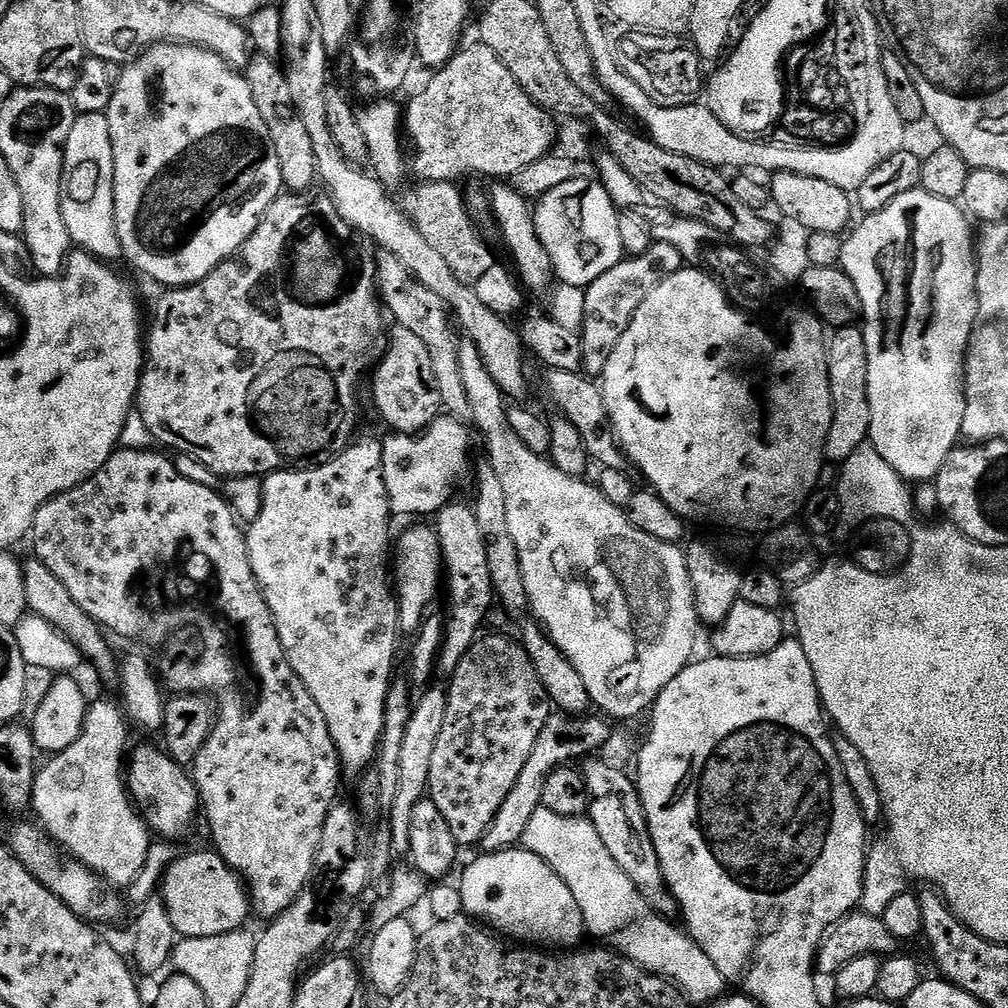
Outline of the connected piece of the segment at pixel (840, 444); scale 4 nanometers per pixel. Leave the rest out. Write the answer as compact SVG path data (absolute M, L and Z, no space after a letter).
M845 326L831 333L827 346L826 366L832 399L832 425L824 454L832 464L839 466L846 458L850 458L850 454L854 454L854 450L858 450L858 446L869 443L870 398L868 397L866 338L859 327Z

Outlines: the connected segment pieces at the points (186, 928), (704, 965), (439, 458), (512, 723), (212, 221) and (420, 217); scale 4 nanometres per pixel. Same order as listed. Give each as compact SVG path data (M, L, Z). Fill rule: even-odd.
M214 850L192 852L176 860L164 878L162 895L177 937L209 938L239 932L250 916L250 893L243 880Z
M542 806L538 810L534 810L534 818L530 818L530 823L526 825L526 834L522 844L529 852L538 854L538 858L542 858L542 862L549 864L554 870L554 874L558 874L558 878L562 878L562 882L566 882L566 886L570 886L570 894L574 894L574 902L578 902L578 910L582 910L584 927L591 935L593 932L600 939L597 941L611 946L644 971L653 972L655 976L660 976L663 980L668 980L676 985L684 993L684 998L689 1005L710 1006L716 1000L721 999L722 994L729 991L730 985L728 979L722 974L722 970L718 970L718 966L714 966L714 962L710 962L710 958L706 958L704 952L694 951L692 938L687 931L683 927L675 928L669 917L659 916L644 901L642 894L638 894L634 882L630 882L630 878L626 878L622 866L618 866L618 862L614 862L610 850L606 850L602 838L598 838L598 830L594 830L591 820L579 816L554 814L554 810L546 810Z
M441 414L434 423L419 434L398 432L383 437L384 445L384 481L388 505L393 513L400 516L428 516L435 517L440 509L449 504L452 487L460 480L460 475L468 468L468 428L463 419Z
M481 635L462 662L458 662L458 670L449 684L452 685L446 688L445 726L431 755L427 795L442 810L442 818L450 825L450 834L454 834L457 845L476 846L490 822L494 822L502 802L506 802L506 794L514 790L514 782L518 782L518 774L522 774L522 766L526 766L530 750L534 750L534 742L538 742L538 734L542 734L542 726L546 726L554 705L542 686L542 678L538 678L538 670L534 670L534 662L530 662L530 654L513 637L511 640L508 636Z
M154 44L123 65L121 72L124 73L115 77L114 98L110 98L106 115L110 142L113 143L114 214L123 259L127 262L129 260L142 275L164 284L165 289L200 284L222 261L233 256L242 242L250 238L250 234L254 234L266 210L282 194L282 169L278 167L274 142L270 142L270 130L266 130L266 122L262 122L262 114L258 114L258 106L254 106L254 94L250 94L250 86L244 81L243 75L218 54L208 52L205 48L196 48L193 44Z
M455 181L421 183L416 194L412 217L416 229L422 234L422 238L439 255L446 266L453 271L463 285L475 287L480 278L486 275L496 264L489 248L480 238L474 224L468 214L464 198L459 190L460 186Z

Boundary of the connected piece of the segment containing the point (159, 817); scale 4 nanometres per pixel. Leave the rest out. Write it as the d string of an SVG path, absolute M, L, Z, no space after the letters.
M144 744L141 748L131 749L130 759L126 764L126 783L139 811L148 821L149 829L157 837L165 836L168 840L180 840L191 830L192 823L196 820L196 811L201 811L200 792L189 769L174 762L168 757L167 751L157 748Z

